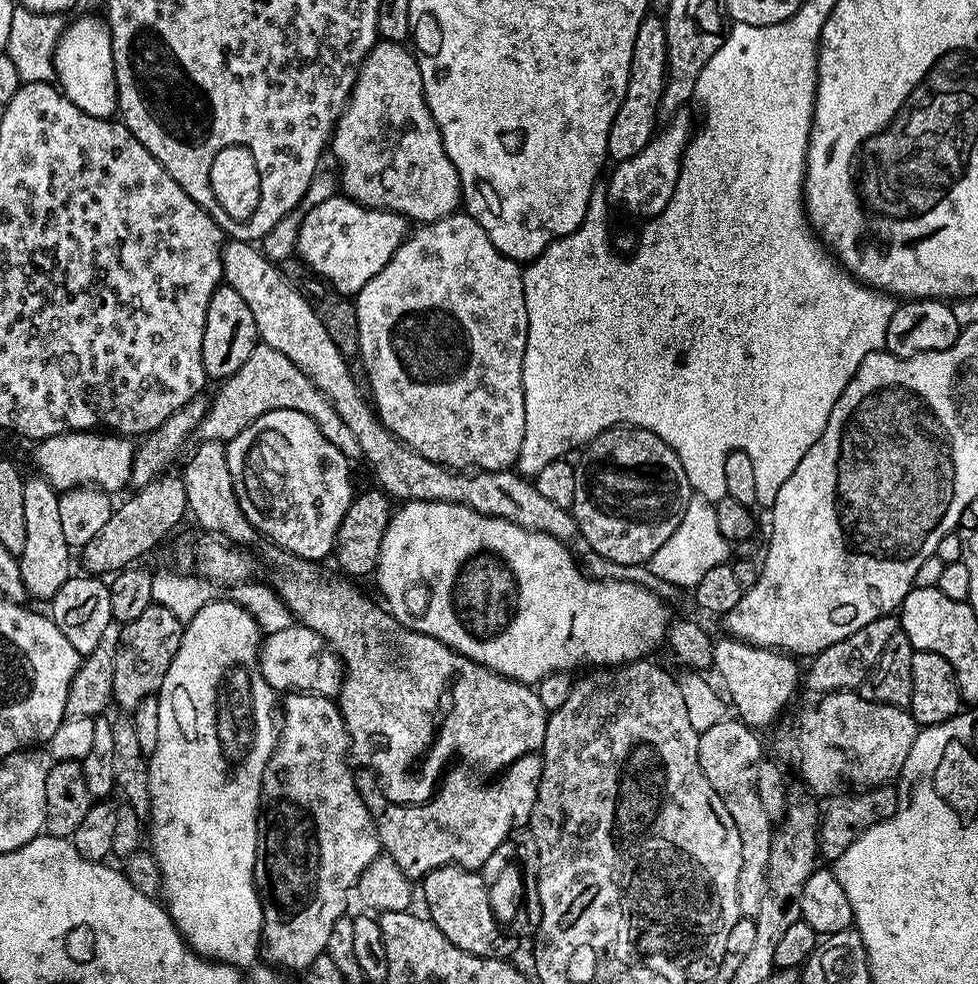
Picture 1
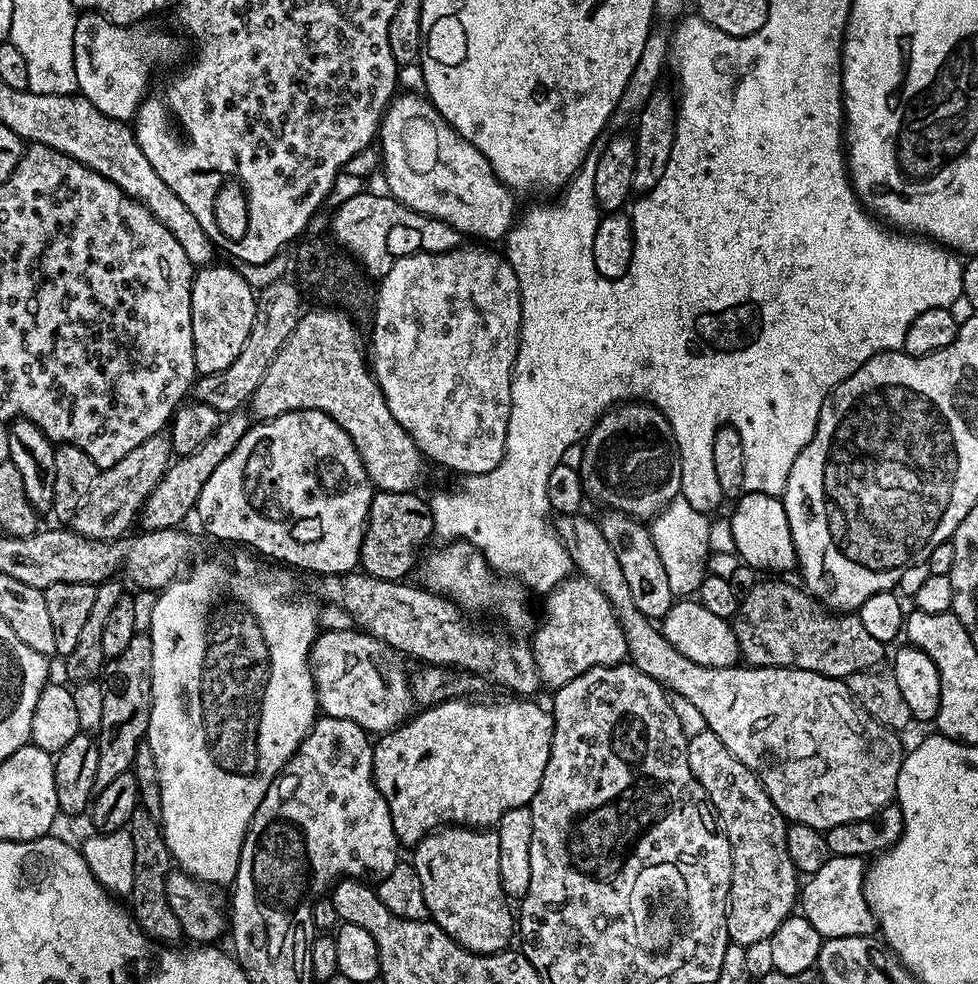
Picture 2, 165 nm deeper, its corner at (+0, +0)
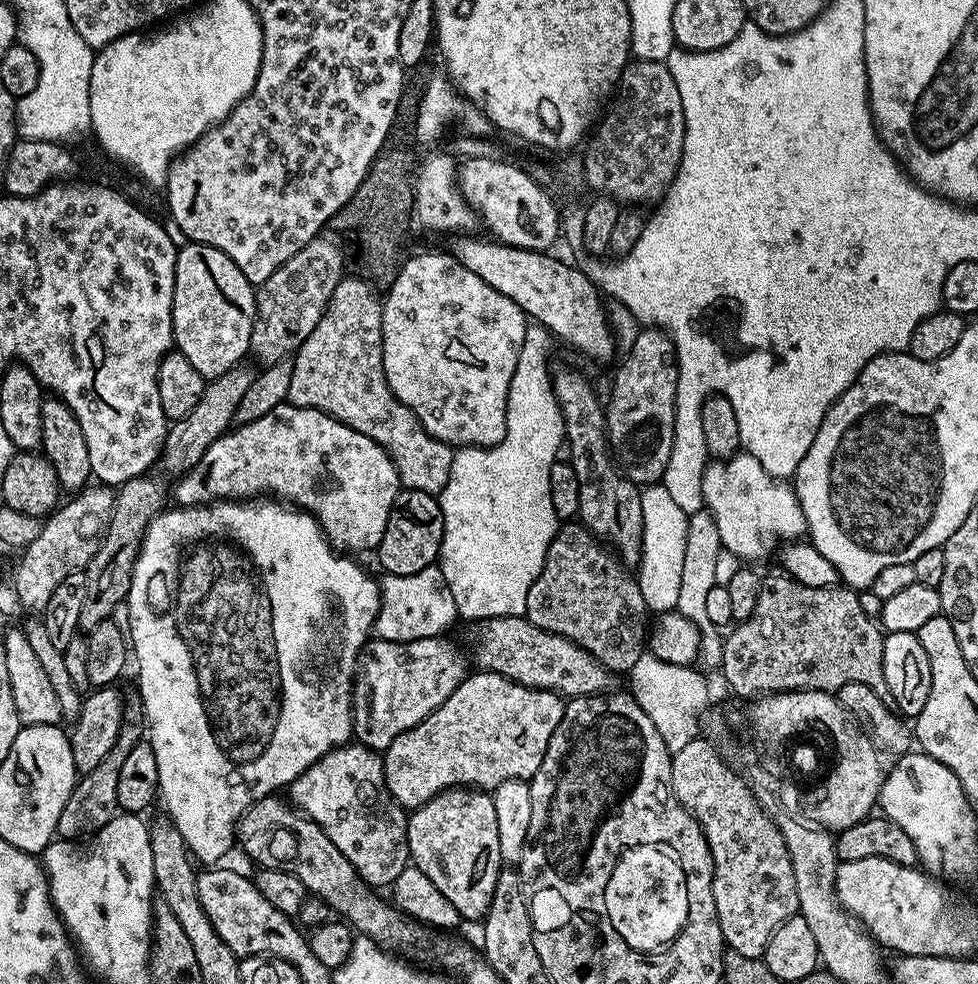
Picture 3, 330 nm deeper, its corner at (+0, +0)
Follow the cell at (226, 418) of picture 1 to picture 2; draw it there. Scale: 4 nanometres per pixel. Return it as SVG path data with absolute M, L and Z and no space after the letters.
M316 306L313 312L305 311L282 350L278 350L278 358L270 362L266 378L258 382L258 390L254 390L250 401L251 415L263 422L287 412L318 410L334 418L350 434L373 489L416 492L424 480L426 458L414 438L398 426L398 418L390 414L390 406L386 406L386 398L356 335L356 325L338 308Z

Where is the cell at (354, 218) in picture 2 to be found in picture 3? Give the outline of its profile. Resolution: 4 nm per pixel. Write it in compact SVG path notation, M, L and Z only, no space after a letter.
M464 234L450 247L450 255L462 262L466 270L474 270L486 286L494 286L498 294L506 294L529 321L547 328L553 337L565 340L584 356L604 364L616 352L616 340L600 301L601 289L567 259L559 260L551 251L535 252L502 244L495 238L483 240L480 234Z

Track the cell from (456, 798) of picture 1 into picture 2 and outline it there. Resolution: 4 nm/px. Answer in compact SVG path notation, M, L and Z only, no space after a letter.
M457 698L455 700L443 700L441 704L433 704L417 711L415 715L404 721L398 728L391 732L383 733L372 746L372 777L382 794L386 798L386 806L390 810L390 822L394 822L394 834L401 845L415 846L422 837L429 835L433 830L448 826L467 826L469 828L491 829L500 823L502 814L506 810L526 808L531 805L534 794L538 794L538 786L542 782L542 774L546 774L546 762L550 762L550 746L554 734L554 722L551 711L544 708L532 698L508 698L512 700L492 700L489 704L483 704L480 698Z

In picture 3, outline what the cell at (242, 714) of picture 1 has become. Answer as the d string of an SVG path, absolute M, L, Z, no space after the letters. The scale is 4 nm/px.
M237 498L235 500L217 500L210 504L172 506L165 511L159 512L159 514L148 523L148 529L144 532L144 537L140 543L140 552L136 555L134 570L132 571L132 581L130 582L130 590L128 591L127 603L130 610L130 618L129 630L126 635L130 641L131 651L134 653L134 668L136 664L137 670L140 671L140 685L138 685L138 691L140 700L144 704L146 736L154 750L154 758L158 758L158 782L160 783L158 796L162 804L164 800L163 811L174 822L174 826L178 826L178 831L182 833L182 838L186 838L186 846L201 865L219 865L221 861L223 861L220 859L222 859L231 848L234 848L236 825L239 824L242 814L251 804L267 796L279 793L281 790L287 789L288 785L294 782L294 778L298 778L309 766L314 762L318 762L318 758L322 758L330 750L340 747L341 744L349 743L349 741L353 739L352 686L358 675L358 661L361 659L360 651L362 651L363 648L365 651L366 645L370 640L372 624L376 621L377 608L380 605L380 588L375 579L371 580L371 578L368 577L367 570L359 568L352 560L355 559L353 559L351 555L337 554L334 551L332 545L328 542L327 536L324 535L323 530L320 528L320 524L309 512L297 510L295 507L289 506L287 503L281 502L276 498Z

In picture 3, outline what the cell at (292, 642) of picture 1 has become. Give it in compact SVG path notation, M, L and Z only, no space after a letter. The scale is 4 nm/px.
M431 636L401 644L389 640L371 641L372 657L359 665L352 686L352 731L359 743L383 753L398 734L422 722L454 694L469 668L463 650L448 639Z

